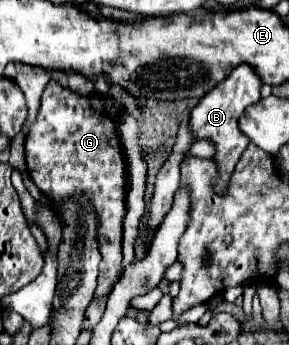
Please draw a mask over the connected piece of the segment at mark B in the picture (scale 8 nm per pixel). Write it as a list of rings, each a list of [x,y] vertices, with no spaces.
[[[241,64],[229,74],[229,78],[225,78],[225,82],[221,82],[221,86],[217,86],[217,90],[205,94],[205,98],[201,98],[201,102],[191,110],[191,128],[197,134],[197,138],[211,138],[217,144],[217,154],[215,154],[215,160],[219,164],[219,180],[215,184],[217,192],[223,192],[227,188],[233,166],[249,146],[249,138],[245,138],[245,134],[241,134],[241,130],[237,128],[237,118],[249,104],[261,100],[259,90],[261,90],[261,78],[257,78],[253,66]]]

